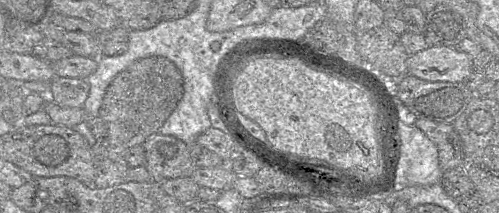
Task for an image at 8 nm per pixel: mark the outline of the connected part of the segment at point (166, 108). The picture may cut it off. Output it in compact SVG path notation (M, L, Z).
M162 56L139 59L120 72L110 83L99 116L108 127L107 158L125 162L125 154L135 145L143 145L178 106L184 94L184 80L177 66Z

